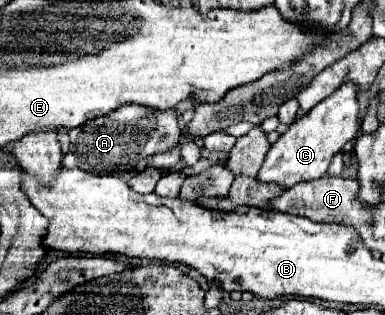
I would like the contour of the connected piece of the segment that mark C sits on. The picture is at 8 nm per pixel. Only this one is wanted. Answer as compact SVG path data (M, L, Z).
M344 83L338 91L322 99L278 137L278 141L266 153L266 159L256 179L260 183L276 183L284 189L294 187L302 181L320 179L326 173L332 157L344 147L344 143L354 139L358 129L358 93L352 83Z

